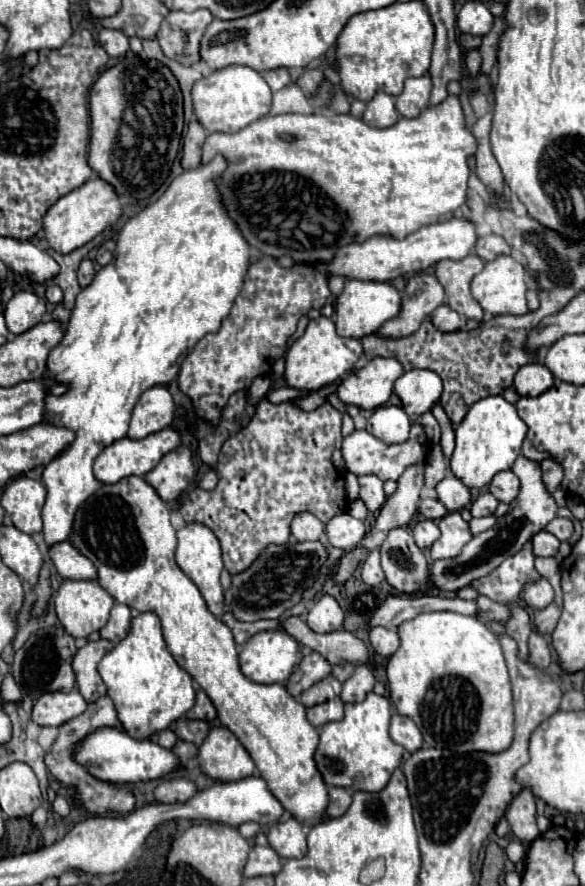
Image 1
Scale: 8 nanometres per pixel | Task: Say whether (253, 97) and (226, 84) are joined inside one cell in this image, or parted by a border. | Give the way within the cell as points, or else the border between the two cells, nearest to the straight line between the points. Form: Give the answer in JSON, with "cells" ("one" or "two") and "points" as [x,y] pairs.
{"cells":"one","points":[[250,95],[240,90]]}

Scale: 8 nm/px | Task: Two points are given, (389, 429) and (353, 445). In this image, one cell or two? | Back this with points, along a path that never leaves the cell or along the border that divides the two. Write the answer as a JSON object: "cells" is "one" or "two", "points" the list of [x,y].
{"cells":"two","points":[[366,429],[369,433],[371,433],[371,435],[377,437],[377,439],[381,439],[382,442],[388,444],[404,443],[409,438],[412,419]]}

